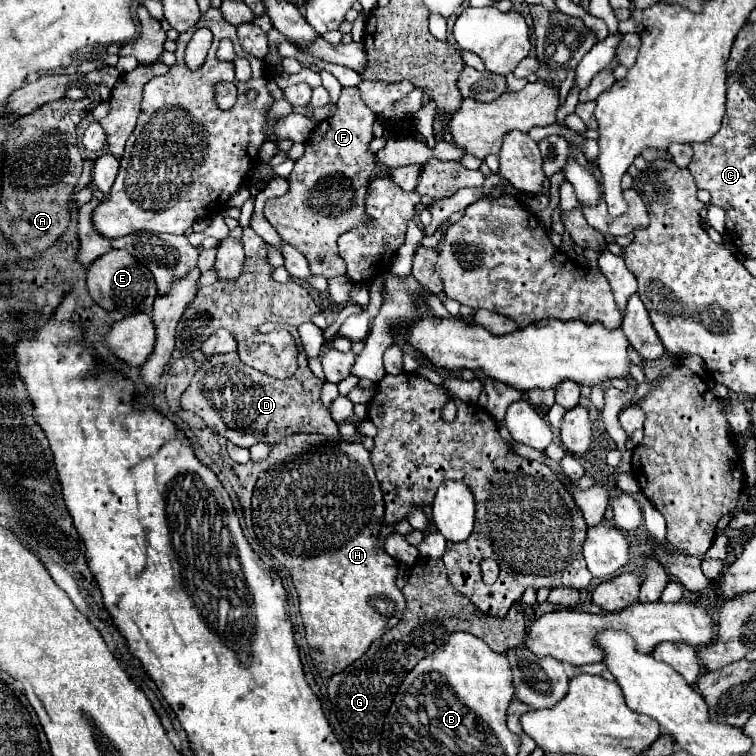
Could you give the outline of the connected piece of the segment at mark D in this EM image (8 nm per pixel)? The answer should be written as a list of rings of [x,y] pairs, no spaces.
[[[299,350],[299,368],[287,380],[271,378],[247,364],[243,364],[237,352],[219,354],[207,358],[195,372],[189,388],[181,396],[181,406],[195,412],[205,420],[209,428],[219,432],[235,446],[249,448],[257,442],[279,444],[293,434],[323,434],[337,438],[339,430],[329,410],[319,402],[323,382],[309,370],[305,354]]]

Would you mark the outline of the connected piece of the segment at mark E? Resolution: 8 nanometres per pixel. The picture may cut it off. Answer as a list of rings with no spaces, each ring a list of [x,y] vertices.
[[[111,250],[99,256],[87,272],[87,288],[91,298],[109,312],[121,312],[123,316],[131,316],[135,312],[149,312],[153,308],[153,300],[157,294],[157,284],[153,274],[139,264],[125,250]]]

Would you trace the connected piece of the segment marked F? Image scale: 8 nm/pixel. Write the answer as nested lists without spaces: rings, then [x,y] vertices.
[[[343,88],[337,102],[337,114],[319,122],[305,142],[305,154],[295,162],[287,178],[289,192],[265,202],[265,218],[287,244],[303,252],[315,276],[343,276],[345,264],[337,252],[337,238],[353,228],[373,224],[365,212],[367,186],[377,168],[375,152],[369,150],[373,122],[375,114],[363,104],[359,88]]]

